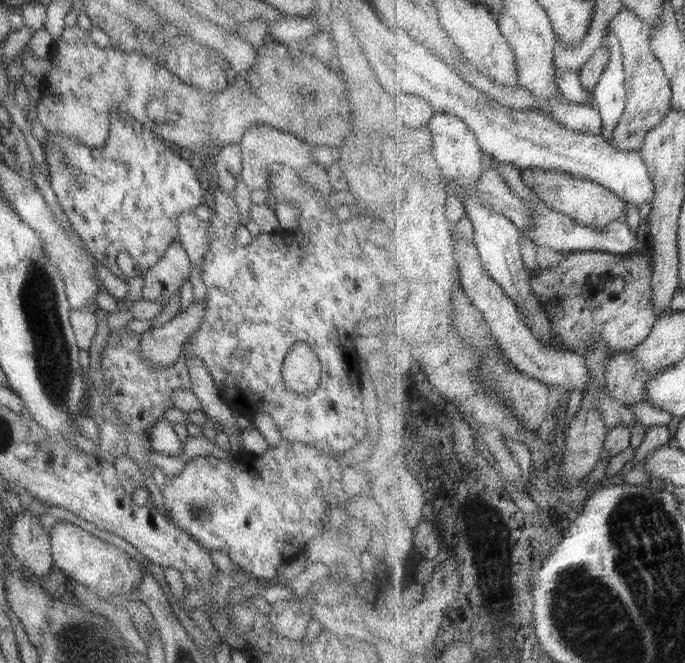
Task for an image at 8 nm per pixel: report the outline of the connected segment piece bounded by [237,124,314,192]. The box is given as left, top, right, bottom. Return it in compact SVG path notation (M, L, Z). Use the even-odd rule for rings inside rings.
M259 124L249 127L238 140L240 148L241 182L247 187L247 191L256 189L264 190L266 187L267 166L277 162L277 164L289 165L295 172L303 172L312 162L314 162L310 146L299 140L296 136L273 128L271 126Z

